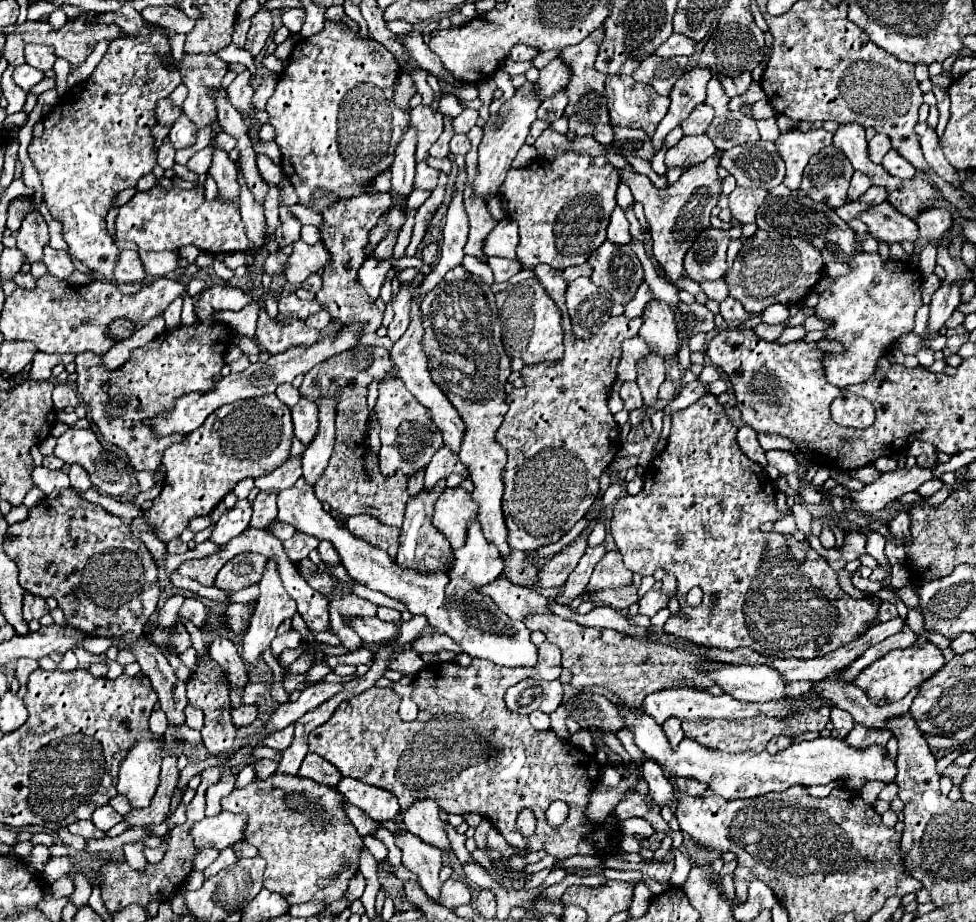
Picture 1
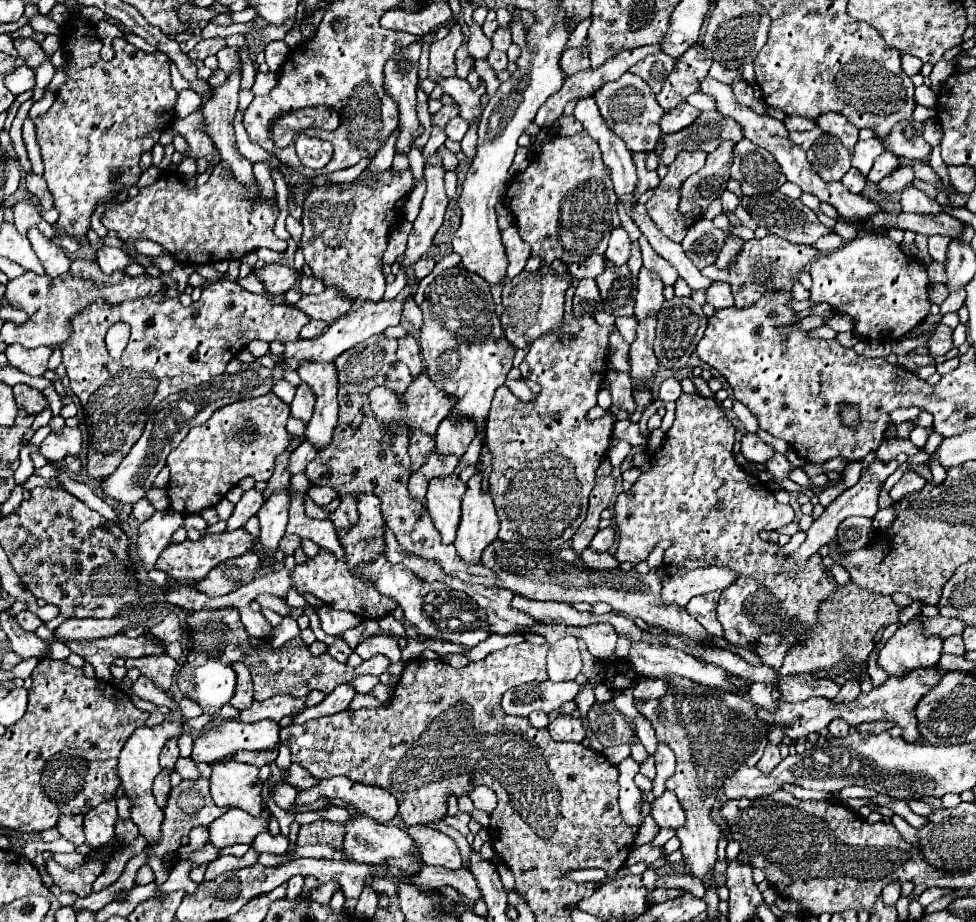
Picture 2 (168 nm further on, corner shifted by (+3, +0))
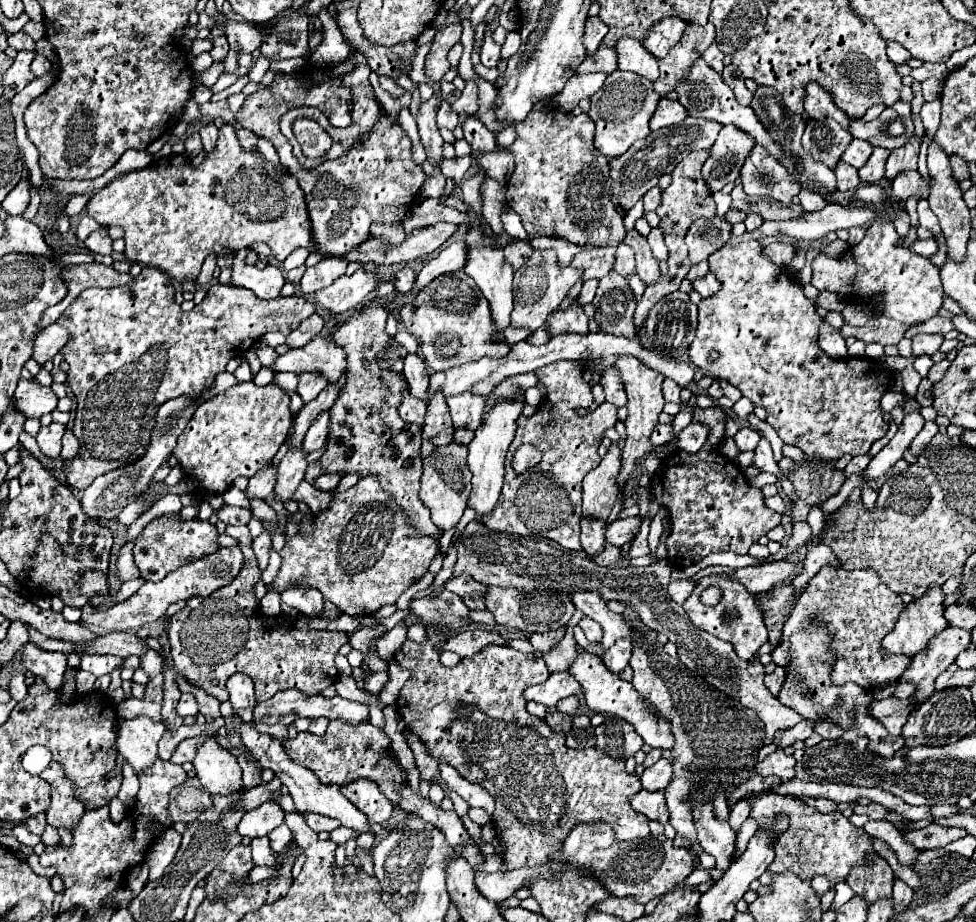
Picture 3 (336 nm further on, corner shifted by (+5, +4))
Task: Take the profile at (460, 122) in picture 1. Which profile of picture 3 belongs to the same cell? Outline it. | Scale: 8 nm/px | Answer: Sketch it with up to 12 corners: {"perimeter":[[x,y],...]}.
{"perimeter":[[441,102],[437,112],[439,128],[453,130],[457,114],[449,102]]}

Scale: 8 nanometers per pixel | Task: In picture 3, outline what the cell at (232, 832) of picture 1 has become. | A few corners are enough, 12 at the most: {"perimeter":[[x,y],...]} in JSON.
{"perimeter":[[277,802],[249,810],[239,832],[247,838],[267,836],[281,826],[285,812]]}

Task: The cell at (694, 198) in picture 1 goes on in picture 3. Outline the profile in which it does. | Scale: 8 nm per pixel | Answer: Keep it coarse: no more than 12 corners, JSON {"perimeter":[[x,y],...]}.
{"perimeter":[[721,128],[703,178],[713,192],[739,178],[755,140]]}

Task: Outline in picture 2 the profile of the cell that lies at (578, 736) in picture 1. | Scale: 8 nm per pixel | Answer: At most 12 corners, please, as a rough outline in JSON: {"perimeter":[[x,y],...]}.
{"perimeter":[[559,716],[547,728],[555,740],[583,742],[585,728],[573,716]]}

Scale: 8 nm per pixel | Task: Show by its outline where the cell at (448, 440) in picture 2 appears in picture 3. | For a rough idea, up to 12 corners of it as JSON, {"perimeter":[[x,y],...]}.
{"perimeter":[[471,392],[447,398],[453,426],[475,430],[487,398]]}

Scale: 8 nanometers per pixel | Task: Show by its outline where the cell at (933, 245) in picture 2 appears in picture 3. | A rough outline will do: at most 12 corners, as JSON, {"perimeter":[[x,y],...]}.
{"perimeter":[[925,198],[919,200],[919,224],[935,236],[941,232],[937,216]]}

